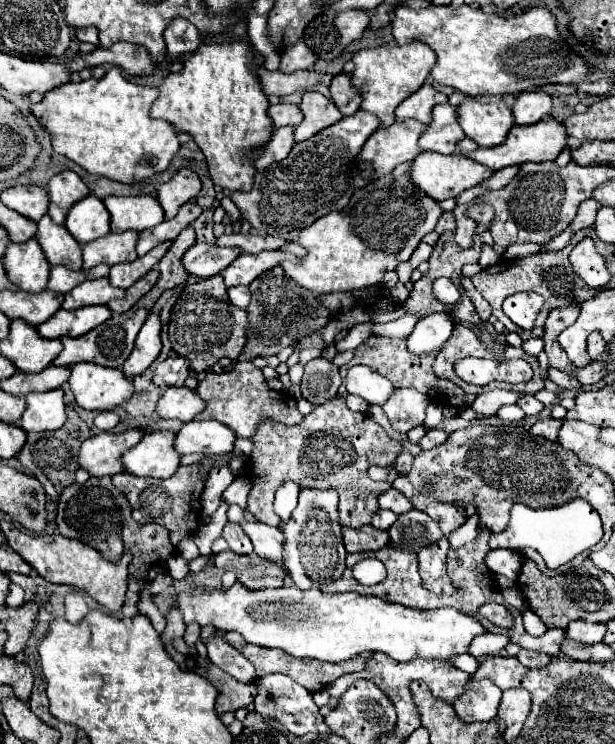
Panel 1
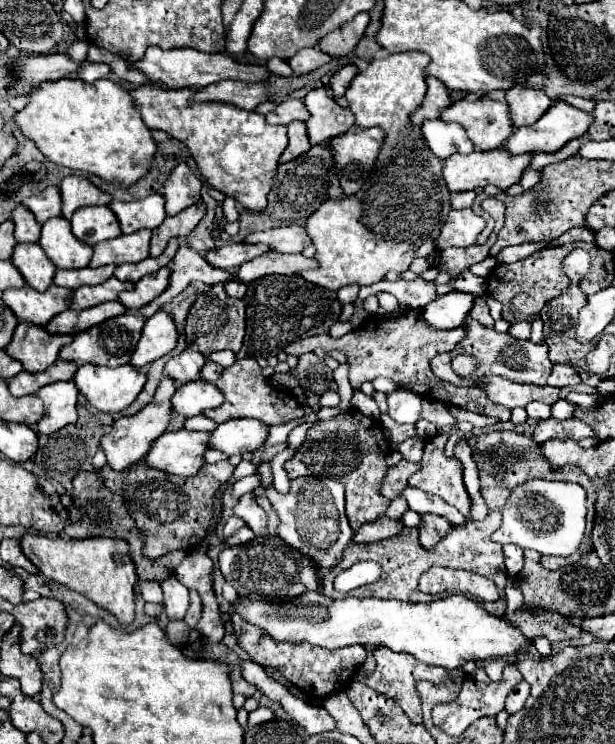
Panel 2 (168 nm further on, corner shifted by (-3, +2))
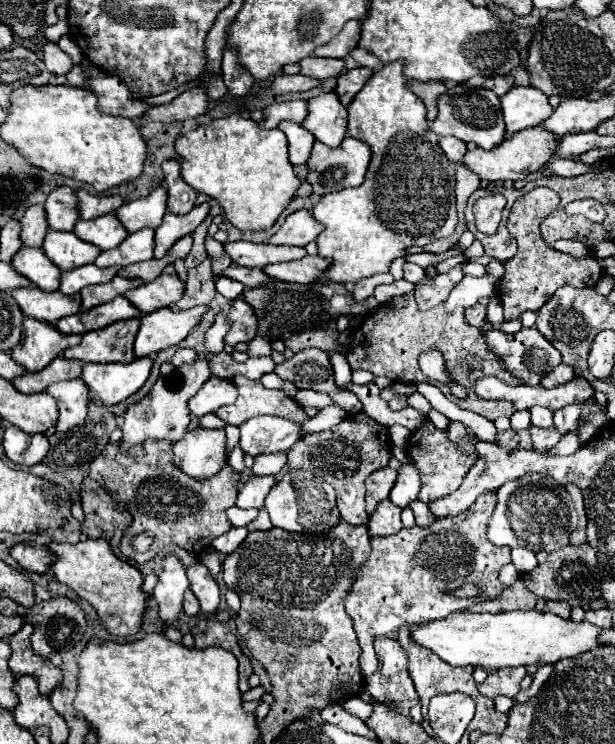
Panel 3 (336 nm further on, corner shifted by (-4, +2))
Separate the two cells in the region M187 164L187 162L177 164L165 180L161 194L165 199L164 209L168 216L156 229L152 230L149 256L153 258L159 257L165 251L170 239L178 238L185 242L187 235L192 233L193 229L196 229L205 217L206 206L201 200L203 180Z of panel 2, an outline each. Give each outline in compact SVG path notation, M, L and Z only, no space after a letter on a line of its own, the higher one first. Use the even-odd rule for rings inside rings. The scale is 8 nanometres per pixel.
M177 164L165 180L161 194L165 199L164 209L168 216L178 215L201 200L203 180L187 164Z
M200 200L195 205L191 205L191 207L178 213L178 215L165 217L165 220L156 229L152 230L149 256L159 257L172 238L178 238L185 242L187 235L198 227L205 214L205 203Z

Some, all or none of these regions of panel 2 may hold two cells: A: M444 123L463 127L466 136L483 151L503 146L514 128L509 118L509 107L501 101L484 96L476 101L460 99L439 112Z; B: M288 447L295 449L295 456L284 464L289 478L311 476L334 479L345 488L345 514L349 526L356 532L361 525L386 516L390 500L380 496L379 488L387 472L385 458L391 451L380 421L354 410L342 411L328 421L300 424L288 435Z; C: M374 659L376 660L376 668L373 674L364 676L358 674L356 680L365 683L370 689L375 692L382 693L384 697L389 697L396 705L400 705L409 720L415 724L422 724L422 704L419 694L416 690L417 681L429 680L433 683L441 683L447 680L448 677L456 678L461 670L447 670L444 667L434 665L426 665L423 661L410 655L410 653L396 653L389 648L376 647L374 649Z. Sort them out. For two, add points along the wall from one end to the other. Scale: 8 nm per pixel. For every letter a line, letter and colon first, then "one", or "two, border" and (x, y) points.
A: one
B: two, border (313, 425), (307, 430), (302, 443), (295, 451)
C: one

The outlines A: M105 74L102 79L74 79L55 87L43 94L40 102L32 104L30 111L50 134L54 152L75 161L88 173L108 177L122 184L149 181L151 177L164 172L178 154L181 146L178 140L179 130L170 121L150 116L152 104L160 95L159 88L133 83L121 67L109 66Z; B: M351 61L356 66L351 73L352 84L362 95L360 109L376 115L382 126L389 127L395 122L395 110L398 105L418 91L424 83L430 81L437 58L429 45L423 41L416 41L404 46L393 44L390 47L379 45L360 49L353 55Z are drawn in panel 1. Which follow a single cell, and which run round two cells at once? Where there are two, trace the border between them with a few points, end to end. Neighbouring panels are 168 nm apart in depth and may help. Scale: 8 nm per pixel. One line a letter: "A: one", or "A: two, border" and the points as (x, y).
A: one
B: one

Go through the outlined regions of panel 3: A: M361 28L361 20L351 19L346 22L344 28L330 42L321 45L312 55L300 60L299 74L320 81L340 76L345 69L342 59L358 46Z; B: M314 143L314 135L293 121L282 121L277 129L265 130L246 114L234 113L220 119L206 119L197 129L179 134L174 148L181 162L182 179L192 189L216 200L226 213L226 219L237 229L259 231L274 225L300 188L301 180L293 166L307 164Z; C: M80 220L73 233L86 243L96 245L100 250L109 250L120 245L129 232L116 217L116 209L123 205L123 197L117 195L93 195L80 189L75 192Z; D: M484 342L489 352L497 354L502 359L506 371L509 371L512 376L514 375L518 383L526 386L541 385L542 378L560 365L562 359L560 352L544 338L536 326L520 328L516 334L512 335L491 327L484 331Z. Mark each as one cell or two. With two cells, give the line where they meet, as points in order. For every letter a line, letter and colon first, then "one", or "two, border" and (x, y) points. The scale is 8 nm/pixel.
A: two, border (312, 54), (327, 57), (341, 59)
B: two, border (277, 129), (279, 128), (286, 138), (287, 155), (292, 166)
C: two, border (114, 213), (109, 212), (93, 218), (81, 219)
D: one

